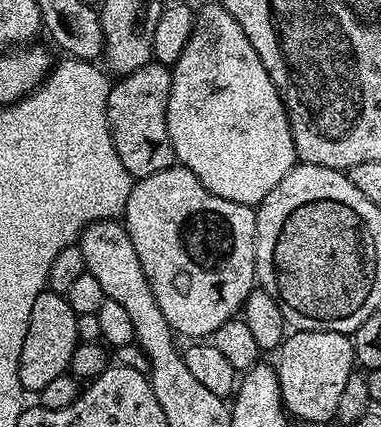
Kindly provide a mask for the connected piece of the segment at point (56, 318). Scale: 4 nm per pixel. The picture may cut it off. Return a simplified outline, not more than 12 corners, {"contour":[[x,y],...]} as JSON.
{"contour":[[65,296],[30,309],[20,386],[38,393],[65,374],[78,340]]}

